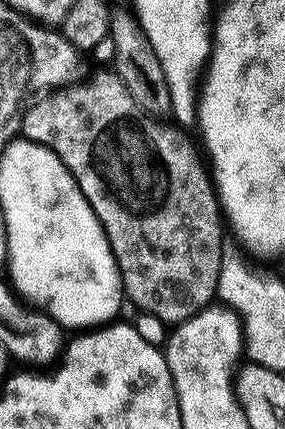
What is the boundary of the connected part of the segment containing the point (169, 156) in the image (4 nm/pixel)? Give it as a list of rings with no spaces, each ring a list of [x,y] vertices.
[[[111,69],[108,70],[94,75],[89,82],[76,80],[69,85],[53,89],[51,92],[40,96],[42,98],[38,99],[28,111],[26,111],[27,109],[23,111],[22,134],[23,137],[29,138],[32,142],[40,142],[43,146],[50,147],[76,178],[78,188],[82,188],[90,208],[94,208],[94,212],[104,229],[104,235],[108,238],[112,254],[116,257],[116,266],[120,270],[120,281],[127,301],[129,303],[132,301],[137,306],[135,308],[137,311],[150,316],[158,316],[158,320],[162,320],[165,324],[179,324],[185,322],[187,318],[193,318],[200,311],[207,310],[210,303],[216,298],[216,285],[218,284],[218,272],[220,271],[220,251],[222,249],[222,241],[220,242],[222,211],[218,205],[216,191],[212,185],[209,171],[198,153],[197,143],[195,146],[184,135],[187,133],[179,125],[171,124],[172,126],[167,126],[166,123],[159,122],[161,120],[159,117],[153,116],[147,110],[144,110],[138,100],[128,91],[126,83],[119,75]]]

